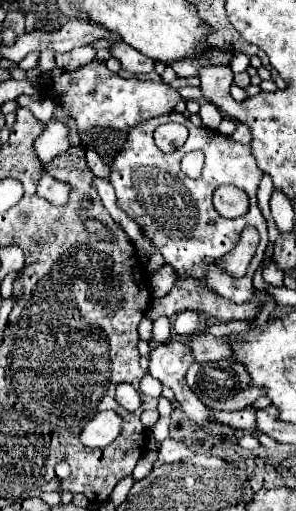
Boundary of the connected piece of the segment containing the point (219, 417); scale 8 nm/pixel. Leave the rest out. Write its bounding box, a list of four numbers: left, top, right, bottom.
[211,407,255,431]

